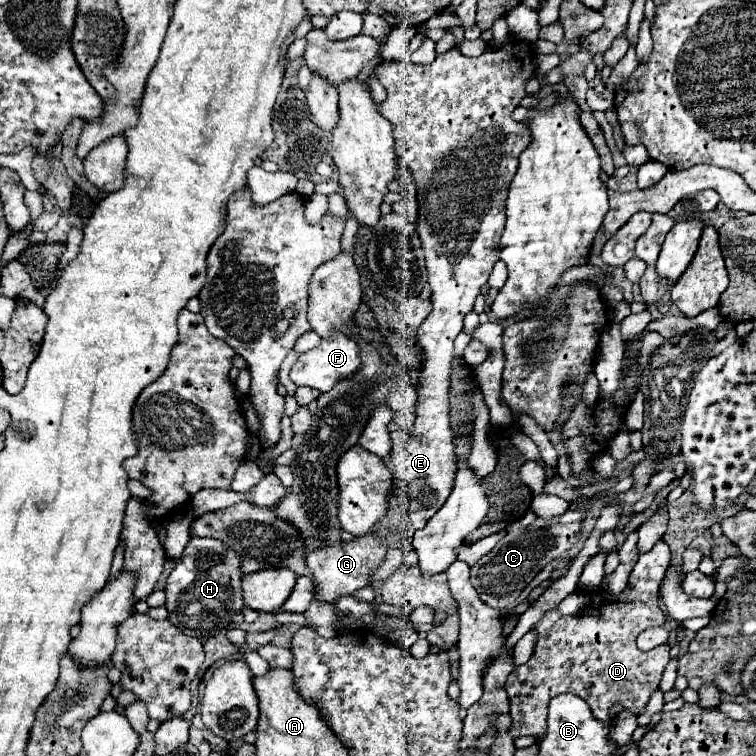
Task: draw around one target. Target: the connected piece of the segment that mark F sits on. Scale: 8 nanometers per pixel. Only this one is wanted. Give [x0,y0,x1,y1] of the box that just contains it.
[290,334,362,392]

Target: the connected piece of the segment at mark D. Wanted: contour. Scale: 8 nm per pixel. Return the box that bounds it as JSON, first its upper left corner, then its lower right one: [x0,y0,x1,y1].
[506,540,670,738]

